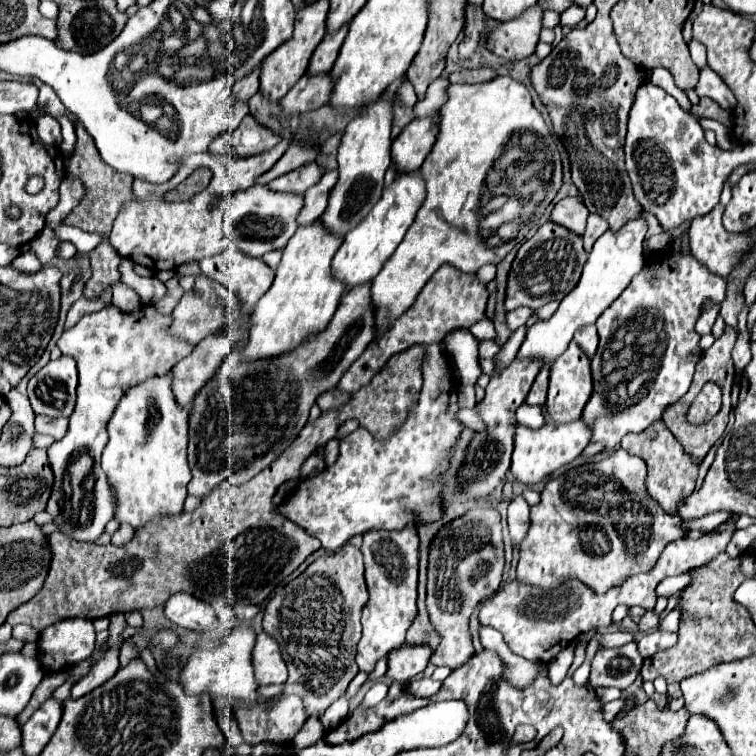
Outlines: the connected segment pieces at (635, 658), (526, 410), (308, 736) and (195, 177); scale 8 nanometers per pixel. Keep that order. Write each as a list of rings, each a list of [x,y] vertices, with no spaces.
[[[635,642],[621,648],[599,648],[591,662],[589,684],[593,688],[615,686],[625,690],[639,676],[641,664],[643,658],[639,656]]]
[[[521,404],[517,408],[517,420],[529,428],[539,428],[543,424],[543,416],[541,416],[541,408],[539,406],[525,406]]]
[[[311,716],[311,718],[305,722],[303,730],[295,736],[295,752],[311,746],[311,742],[317,742],[317,740],[323,736],[323,732],[325,732],[325,730],[323,730],[319,718],[317,718],[317,716]]]
[[[195,170],[183,184],[179,184],[171,192],[171,200],[187,200],[187,198],[195,196],[197,192],[203,190],[203,186],[207,186],[209,178],[211,178],[209,170]]]

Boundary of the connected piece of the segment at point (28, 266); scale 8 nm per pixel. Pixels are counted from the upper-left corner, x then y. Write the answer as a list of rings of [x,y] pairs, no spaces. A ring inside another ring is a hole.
[[[29,250],[29,252],[25,252],[25,254],[19,254],[19,256],[13,260],[11,266],[13,266],[15,270],[27,272],[27,274],[33,274],[33,272],[41,270],[41,262],[39,262],[39,258],[35,256],[33,250]]]

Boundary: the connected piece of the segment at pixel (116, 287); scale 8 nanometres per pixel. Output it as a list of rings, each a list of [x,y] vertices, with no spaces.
[[[123,282],[112,285],[112,304],[121,308],[123,312],[133,312],[133,310],[143,306],[137,292],[131,290],[129,286],[125,286]]]

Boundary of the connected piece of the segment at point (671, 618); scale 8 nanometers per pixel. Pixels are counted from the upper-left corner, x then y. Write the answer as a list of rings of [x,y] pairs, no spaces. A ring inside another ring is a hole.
[[[673,608],[659,624],[661,630],[669,630],[669,632],[677,632],[679,626],[679,618],[681,618],[681,608]]]

